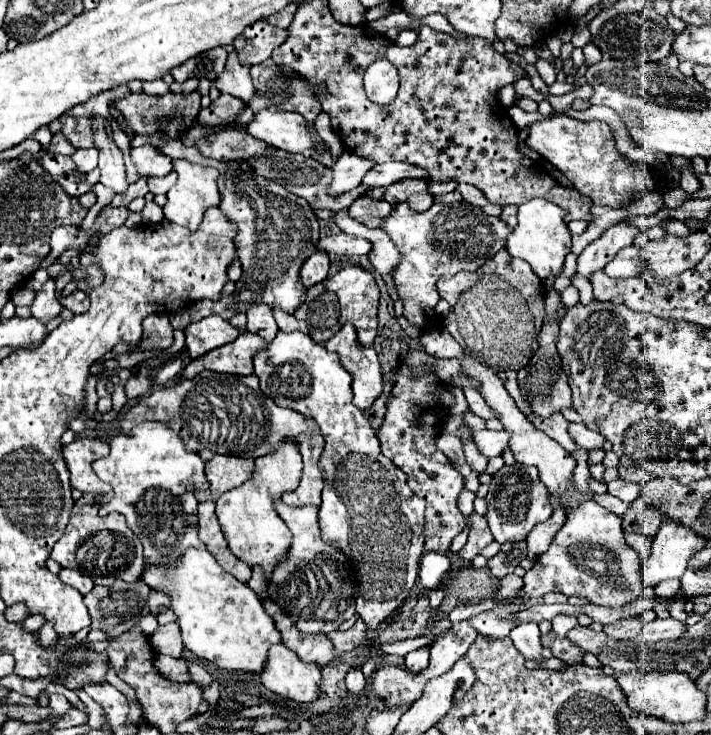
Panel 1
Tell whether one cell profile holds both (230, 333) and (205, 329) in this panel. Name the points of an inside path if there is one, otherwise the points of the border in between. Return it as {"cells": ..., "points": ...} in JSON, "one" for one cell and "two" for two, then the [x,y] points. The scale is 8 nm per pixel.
{"cells":"one","points":[[205,330]]}

